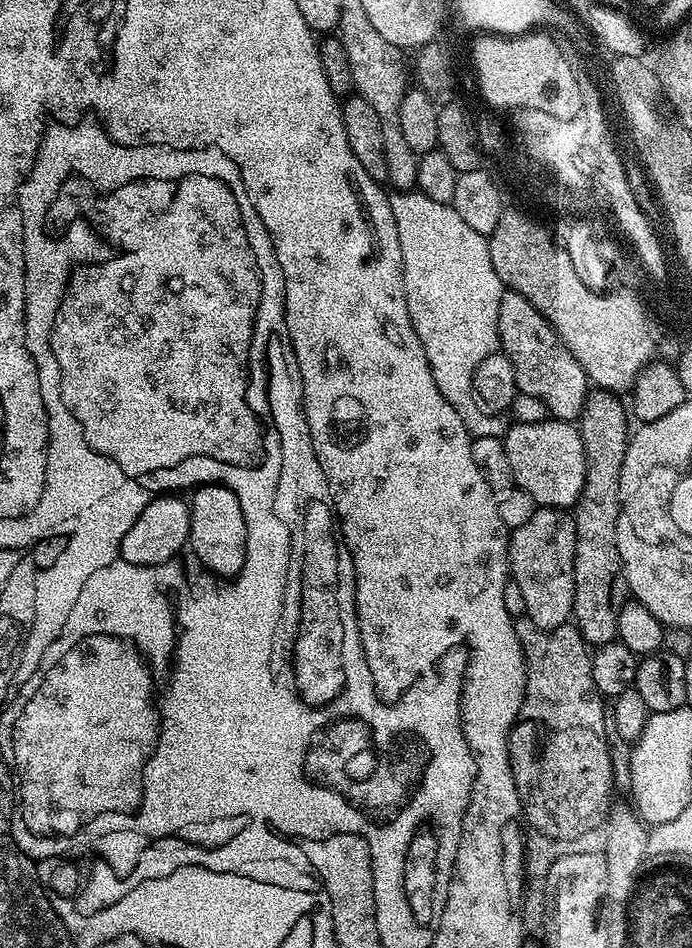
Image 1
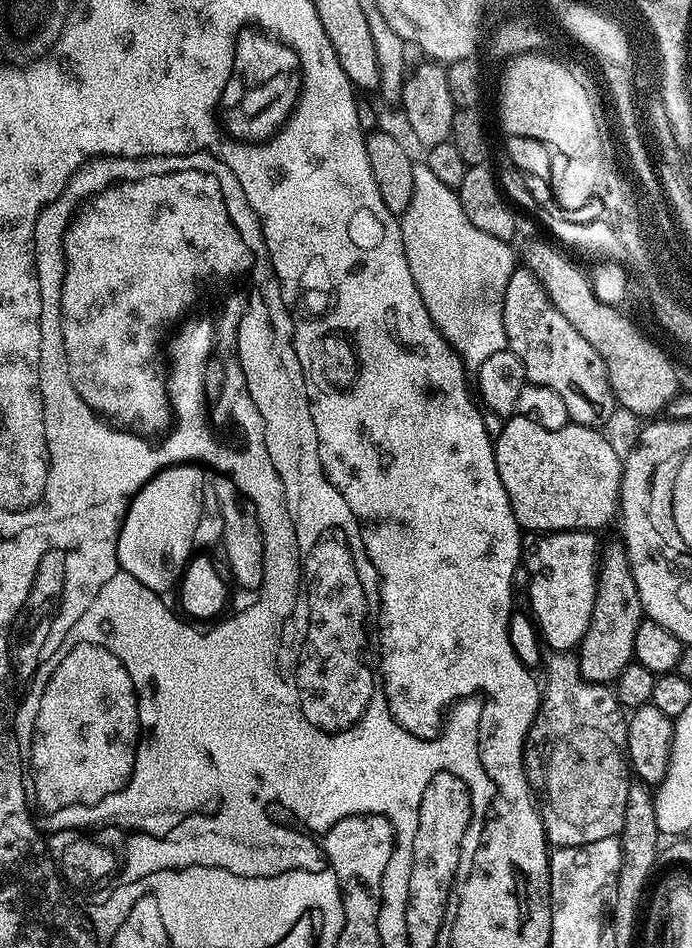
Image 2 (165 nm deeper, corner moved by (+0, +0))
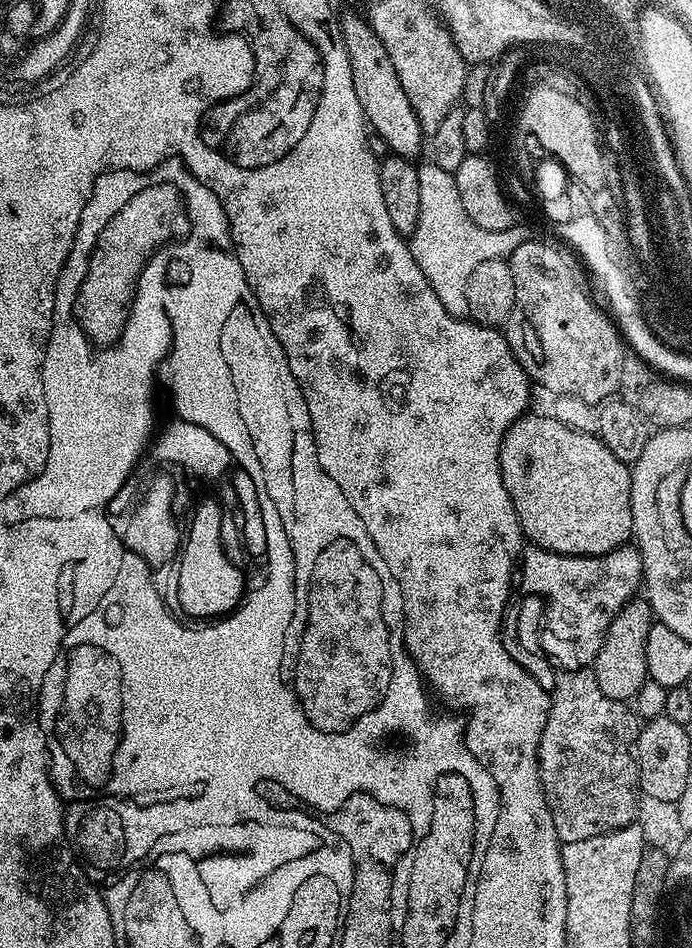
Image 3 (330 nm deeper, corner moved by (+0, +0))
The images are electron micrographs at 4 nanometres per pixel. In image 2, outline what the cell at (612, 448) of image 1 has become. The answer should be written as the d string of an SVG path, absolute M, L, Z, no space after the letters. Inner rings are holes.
M616 542L603 549L598 560L596 598L590 626L578 649L578 663L582 678L595 684L611 685L628 664L634 660L634 634L645 619L644 607L638 598L638 586L634 586L634 574L630 570L630 558L623 543Z

